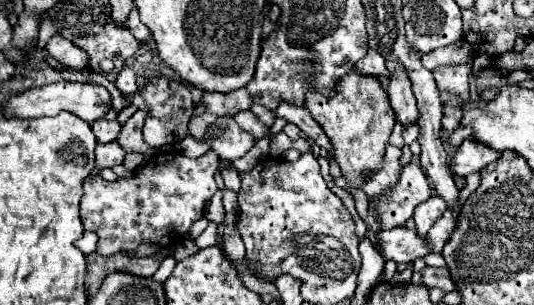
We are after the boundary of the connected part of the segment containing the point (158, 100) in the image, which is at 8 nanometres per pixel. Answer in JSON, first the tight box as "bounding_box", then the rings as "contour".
{"bounding_box":[116,66,194,147],"contour":[[[130,66],[123,67],[120,71],[116,82],[118,91],[122,91],[123,94],[135,94],[142,93],[144,99],[148,101],[148,117],[146,117],[146,123],[144,123],[144,141],[150,145],[150,147],[162,147],[162,145],[170,145],[170,143],[176,143],[176,141],[182,141],[186,135],[188,135],[188,121],[192,117],[192,109],[194,109],[194,103],[192,103],[192,95],[188,91],[188,87],[176,83],[174,79],[166,77],[166,75],[156,75],[152,81],[148,81],[144,87],[139,88],[136,83],[136,75],[134,75],[134,69]]]}

